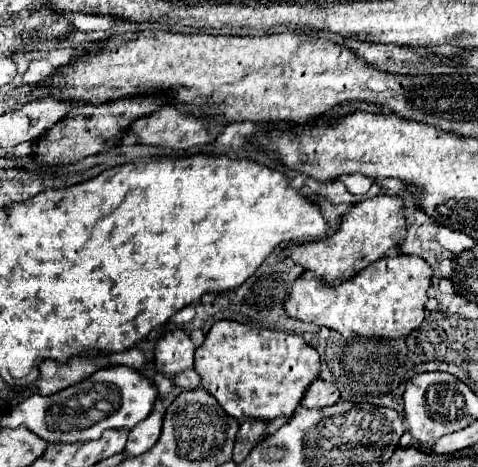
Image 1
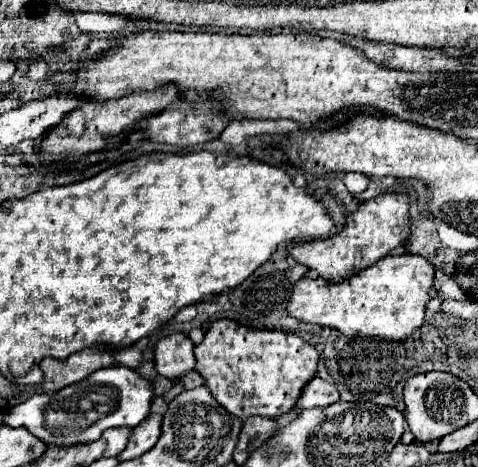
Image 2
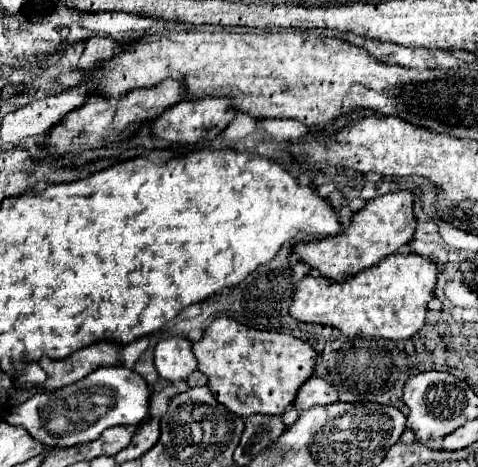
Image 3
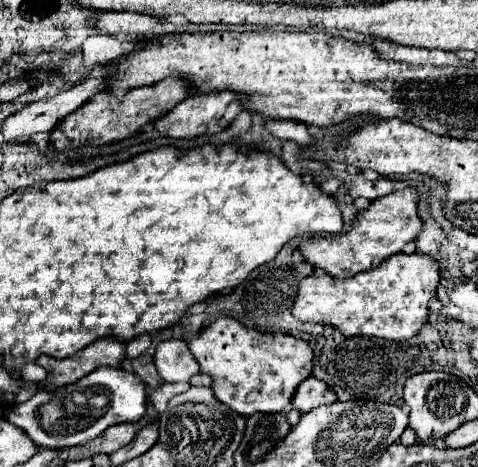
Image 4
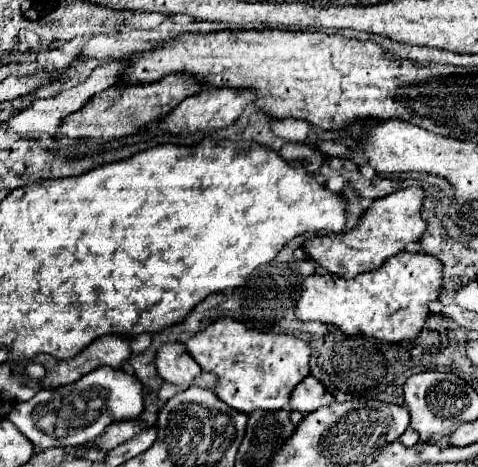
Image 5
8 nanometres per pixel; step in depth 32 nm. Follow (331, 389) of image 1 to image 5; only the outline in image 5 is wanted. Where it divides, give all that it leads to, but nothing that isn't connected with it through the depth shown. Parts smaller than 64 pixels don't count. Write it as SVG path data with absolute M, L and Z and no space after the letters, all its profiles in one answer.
M308 376L294 388L292 398L290 398L290 408L302 414L308 414L332 402L334 402L334 396L326 390L326 386L320 380L316 380L314 376Z

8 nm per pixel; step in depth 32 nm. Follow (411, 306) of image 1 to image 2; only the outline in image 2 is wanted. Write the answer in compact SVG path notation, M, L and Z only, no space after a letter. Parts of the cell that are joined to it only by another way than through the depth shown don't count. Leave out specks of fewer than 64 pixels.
M384 256L376 264L364 268L350 280L330 284L322 278L300 278L294 284L288 314L318 326L328 326L344 336L404 340L424 322L424 306L430 300L428 290L434 282L434 266L422 256Z

